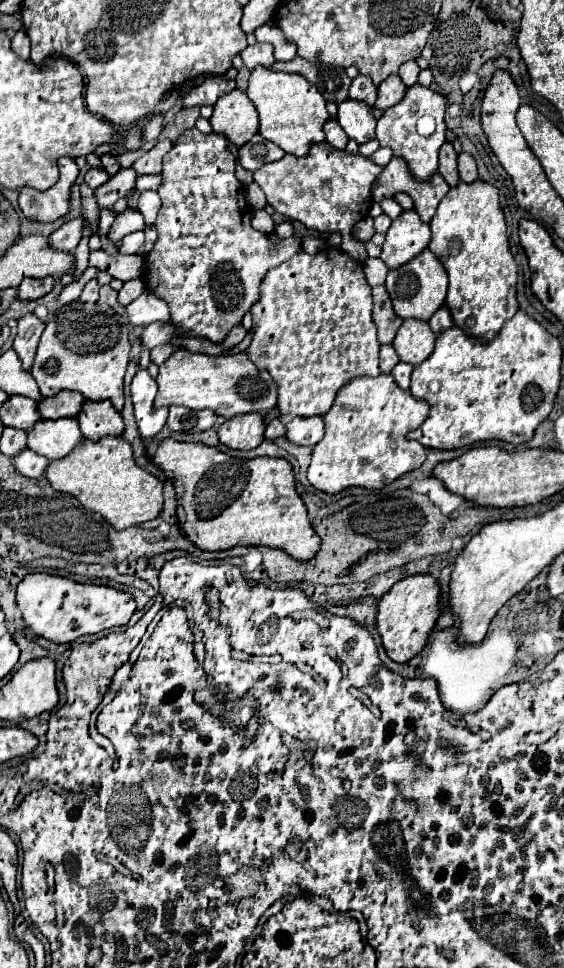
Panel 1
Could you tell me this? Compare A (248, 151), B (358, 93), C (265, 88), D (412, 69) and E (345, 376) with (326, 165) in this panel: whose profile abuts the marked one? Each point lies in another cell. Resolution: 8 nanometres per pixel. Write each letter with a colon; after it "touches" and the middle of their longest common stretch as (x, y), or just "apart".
A: touches (268, 162)
B: apart
C: touches (304, 154)
D: apart
E: touches (350, 256)

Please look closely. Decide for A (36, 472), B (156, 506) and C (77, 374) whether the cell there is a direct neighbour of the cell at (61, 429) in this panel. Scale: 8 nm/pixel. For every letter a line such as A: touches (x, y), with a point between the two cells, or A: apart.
A: touches (38, 454)
B: touches (69, 453)
C: apart

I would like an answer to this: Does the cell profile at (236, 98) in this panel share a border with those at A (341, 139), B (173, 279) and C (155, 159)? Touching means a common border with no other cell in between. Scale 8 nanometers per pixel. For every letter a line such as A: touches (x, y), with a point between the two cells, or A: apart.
A: apart
B: touches (221, 134)
C: apart

